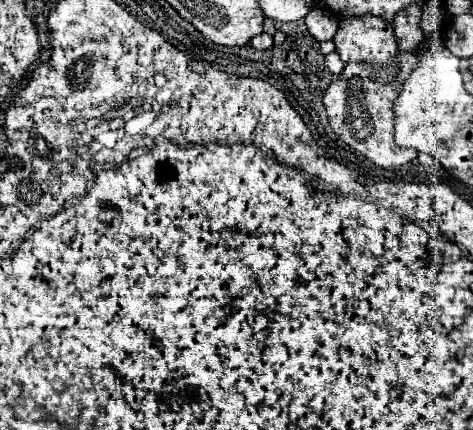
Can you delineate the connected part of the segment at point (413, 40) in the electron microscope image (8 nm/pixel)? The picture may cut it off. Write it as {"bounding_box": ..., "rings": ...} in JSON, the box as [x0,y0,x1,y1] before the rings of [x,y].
{"bounding_box":[394,4,424,52],"rings":[[[412,4],[412,8],[400,12],[400,16],[396,16],[396,20],[394,20],[396,40],[398,40],[400,50],[404,50],[404,52],[414,52],[418,48],[418,44],[424,40],[422,28],[420,28],[422,10],[424,10],[424,6]]]}

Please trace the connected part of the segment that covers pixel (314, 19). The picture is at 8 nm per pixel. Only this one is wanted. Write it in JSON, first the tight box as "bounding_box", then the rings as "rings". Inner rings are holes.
{"bounding_box":[306,8,338,42],"rings":[[[312,8],[312,12],[306,16],[306,26],[308,26],[308,32],[318,42],[326,42],[326,40],[334,38],[338,22],[336,22],[336,16],[330,10]]]}

